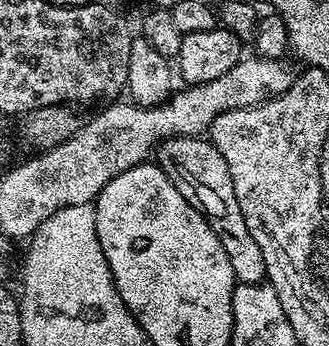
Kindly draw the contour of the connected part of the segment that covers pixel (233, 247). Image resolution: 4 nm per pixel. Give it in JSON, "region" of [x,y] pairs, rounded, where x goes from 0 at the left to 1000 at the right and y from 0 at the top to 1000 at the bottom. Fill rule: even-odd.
{"region":[[[632,396],[605,399],[505,399],[474,425],[471,434],[474,477],[556,555],[556,566],[599,610],[626,630],[653,671],[666,682],[666,705],[678,705],[678,728],[690,728],[690,751],[702,751],[711,806],[723,818],[748,815],[775,821],[778,815],[809,812],[805,754],[799,751],[799,717],[775,705],[775,682],[763,682],[763,659],[751,659],[751,636],[739,636],[739,601],[726,601],[726,575],[714,569],[714,532],[702,532],[702,494],[690,486],[690,462],[653,428]]]}

